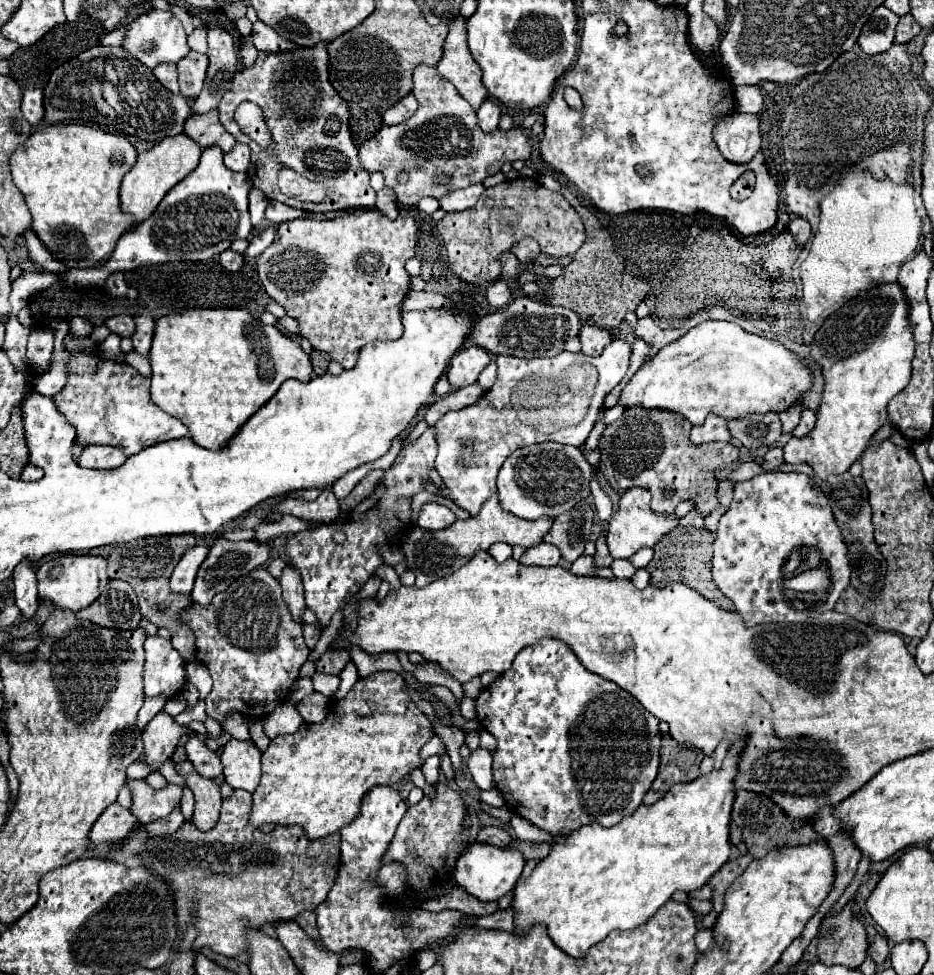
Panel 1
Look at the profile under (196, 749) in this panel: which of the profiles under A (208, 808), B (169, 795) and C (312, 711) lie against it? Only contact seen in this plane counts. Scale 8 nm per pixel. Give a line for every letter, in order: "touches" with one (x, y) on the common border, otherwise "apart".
A: touches (198, 772)
B: apart
C: apart

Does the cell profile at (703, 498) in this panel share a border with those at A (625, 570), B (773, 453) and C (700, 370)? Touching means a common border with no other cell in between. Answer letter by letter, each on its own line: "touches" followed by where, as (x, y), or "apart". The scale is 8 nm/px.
A: apart
B: apart
C: touches (662, 409)

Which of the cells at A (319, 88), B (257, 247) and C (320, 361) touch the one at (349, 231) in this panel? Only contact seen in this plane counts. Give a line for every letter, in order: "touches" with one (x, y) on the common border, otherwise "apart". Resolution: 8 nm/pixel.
A: touches (360, 209)
B: touches (270, 244)
C: touches (323, 352)

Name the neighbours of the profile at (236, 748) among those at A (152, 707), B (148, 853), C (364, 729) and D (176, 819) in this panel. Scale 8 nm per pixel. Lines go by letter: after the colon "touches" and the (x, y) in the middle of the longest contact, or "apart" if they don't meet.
A: apart
B: touches (244, 789)
C: touches (260, 773)
D: apart

